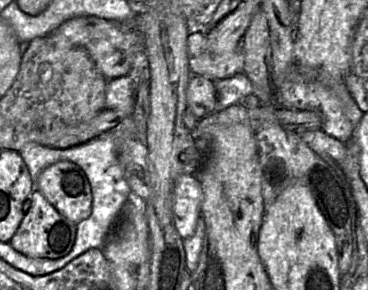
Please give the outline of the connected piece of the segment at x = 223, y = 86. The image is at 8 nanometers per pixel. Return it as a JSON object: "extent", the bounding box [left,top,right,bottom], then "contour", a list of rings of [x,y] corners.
{"extent":[214,72,255,112],"contour":[[[244,72],[238,73],[232,77],[215,82],[217,95],[217,105],[214,112],[219,112],[235,104],[242,104],[246,96],[255,94],[254,85]]]}

